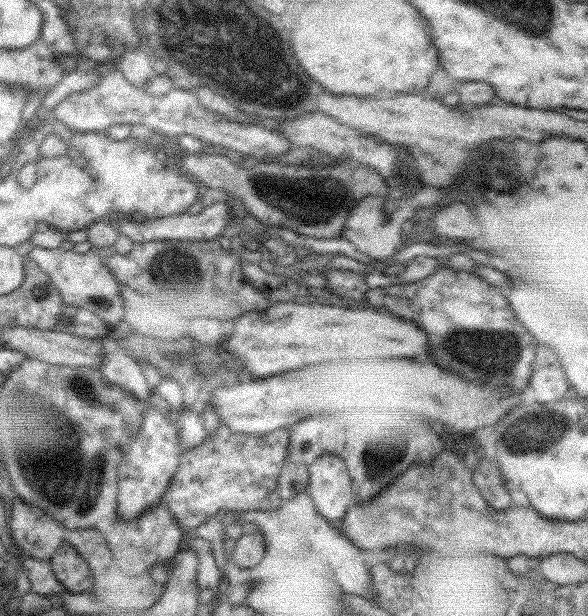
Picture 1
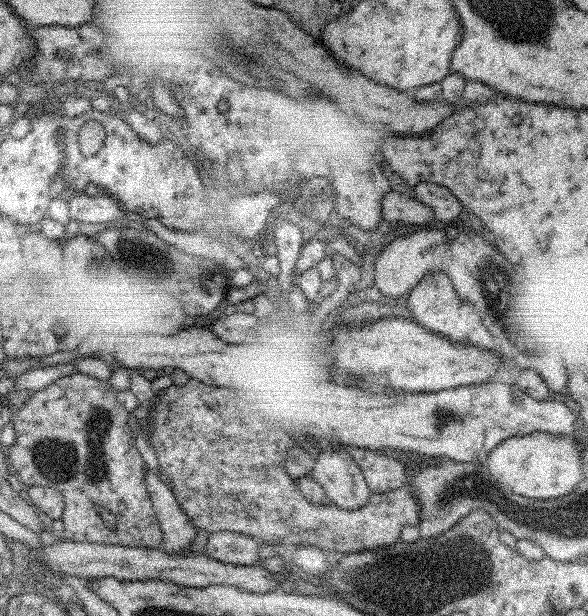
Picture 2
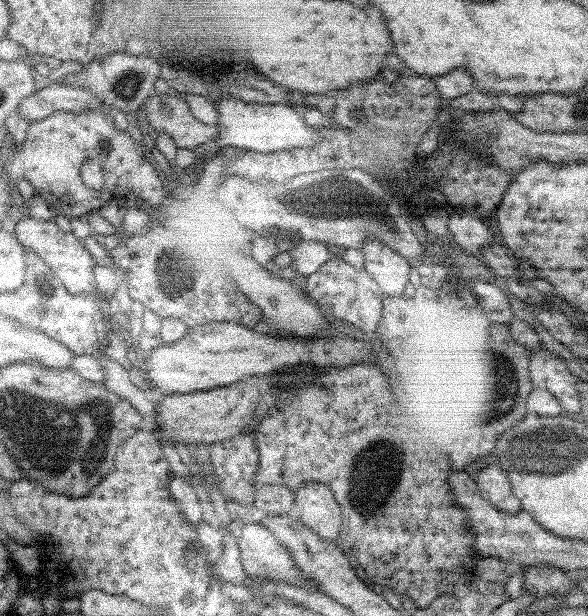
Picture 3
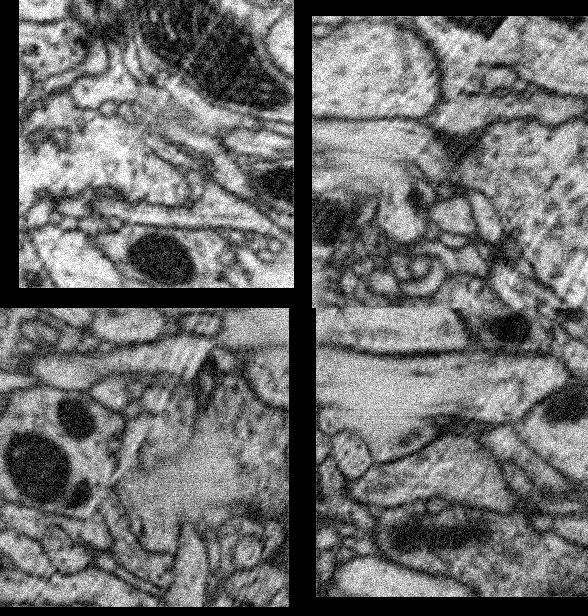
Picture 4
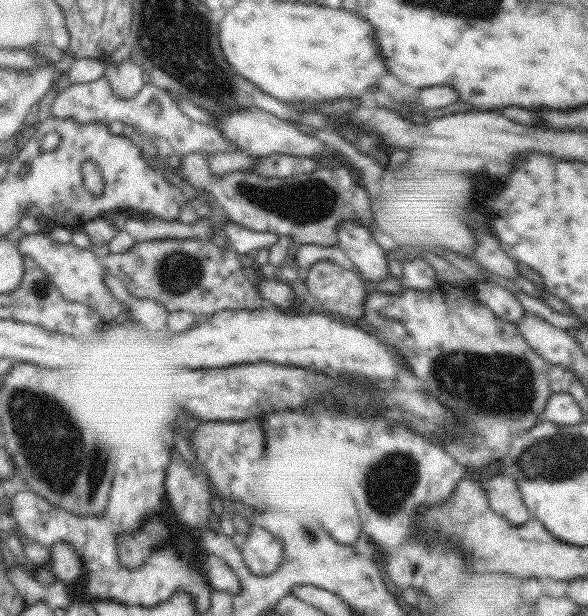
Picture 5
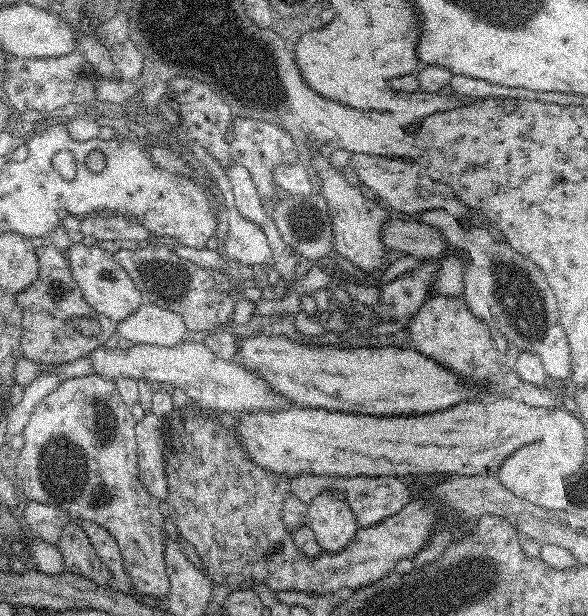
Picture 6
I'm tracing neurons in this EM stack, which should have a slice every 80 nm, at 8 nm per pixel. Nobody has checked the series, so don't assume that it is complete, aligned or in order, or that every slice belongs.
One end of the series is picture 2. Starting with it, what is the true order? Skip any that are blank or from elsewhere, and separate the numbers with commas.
2, 6, 4, 1, 5, 3

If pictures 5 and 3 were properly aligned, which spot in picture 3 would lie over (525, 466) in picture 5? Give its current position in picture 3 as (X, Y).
(510, 456)

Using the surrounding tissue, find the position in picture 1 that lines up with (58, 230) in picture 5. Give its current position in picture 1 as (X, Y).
(61, 239)

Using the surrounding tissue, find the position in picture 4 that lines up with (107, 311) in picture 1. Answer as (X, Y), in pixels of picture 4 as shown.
(76, 319)

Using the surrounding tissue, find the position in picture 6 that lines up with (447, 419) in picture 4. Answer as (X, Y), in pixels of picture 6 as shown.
(428, 473)

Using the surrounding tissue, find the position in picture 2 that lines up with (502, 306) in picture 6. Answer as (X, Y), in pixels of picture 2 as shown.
(502, 326)

